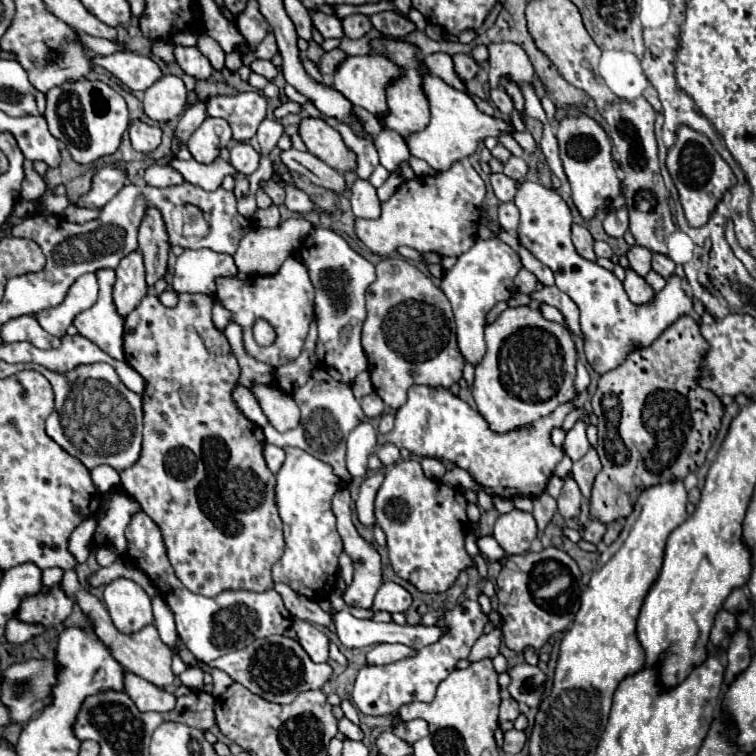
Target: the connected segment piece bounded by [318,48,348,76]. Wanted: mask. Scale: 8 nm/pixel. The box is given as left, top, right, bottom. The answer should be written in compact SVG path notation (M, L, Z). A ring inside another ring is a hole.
M334 48L334 50L330 50L330 52L326 52L324 56L322 56L322 60L320 60L320 72L322 74L326 74L326 76L332 76L334 72L336 72L336 68L338 68L338 64L342 62L342 60L346 60L348 58L348 54L344 52L344 50L340 50L340 48Z

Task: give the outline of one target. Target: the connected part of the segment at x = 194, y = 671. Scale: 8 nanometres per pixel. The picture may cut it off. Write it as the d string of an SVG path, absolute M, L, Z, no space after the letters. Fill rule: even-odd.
M188 666L186 672L180 674L180 680L184 686L190 690L202 690L202 680L204 680L204 670L200 666Z

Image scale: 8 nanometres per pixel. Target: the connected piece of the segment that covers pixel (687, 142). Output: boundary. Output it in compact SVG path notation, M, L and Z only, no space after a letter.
M686 126L678 128L676 142L668 150L666 166L668 166L668 172L670 172L676 188L678 188L680 204L684 208L686 220L694 228L706 224L708 216L714 212L714 208L720 202L720 198L724 196L724 192L736 184L734 172L722 160L722 156L714 150L710 140L706 136L702 136L700 132L694 132L692 128L686 128Z

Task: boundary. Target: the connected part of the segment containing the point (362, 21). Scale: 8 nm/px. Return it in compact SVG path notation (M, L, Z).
M350 14L342 18L342 28L346 38L362 38L364 34L368 34L372 24L370 24L370 18L364 14Z

